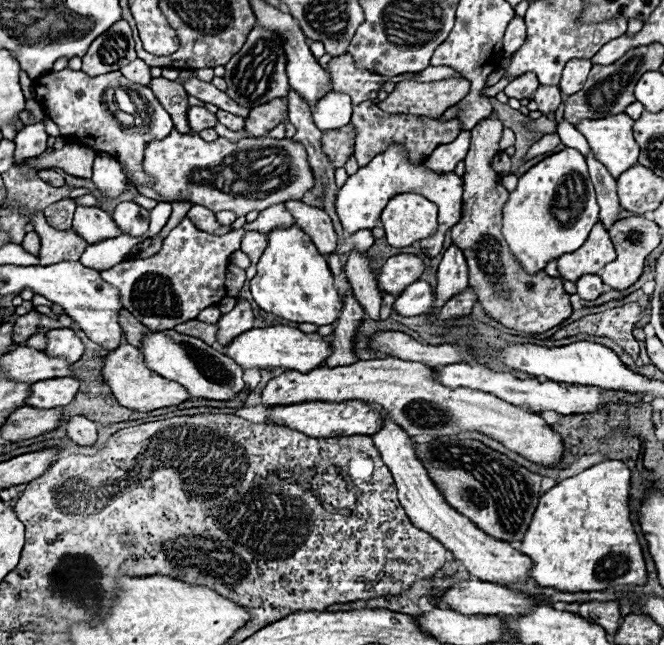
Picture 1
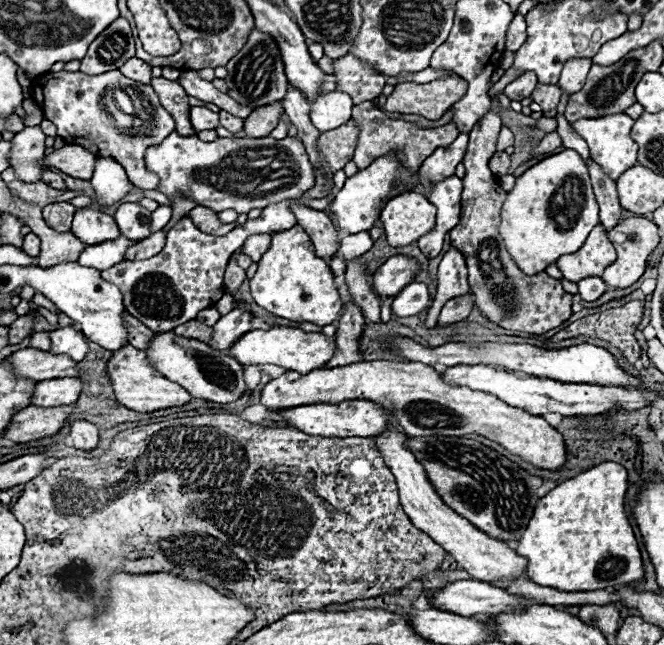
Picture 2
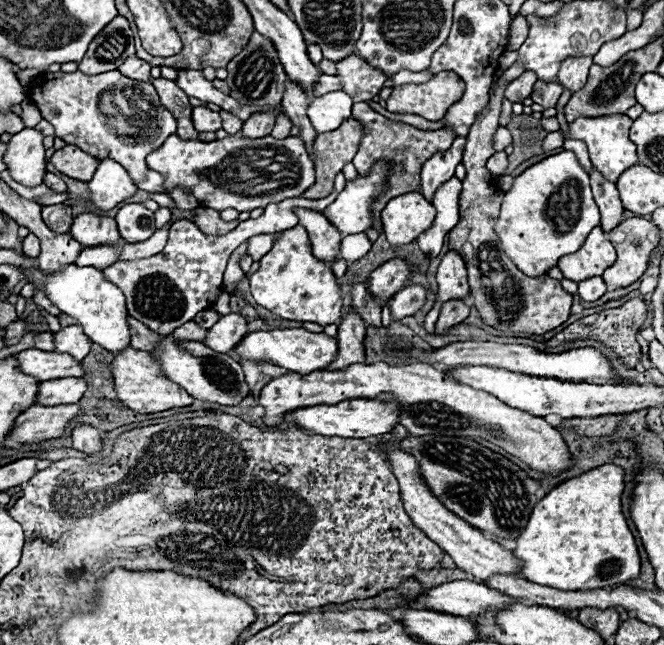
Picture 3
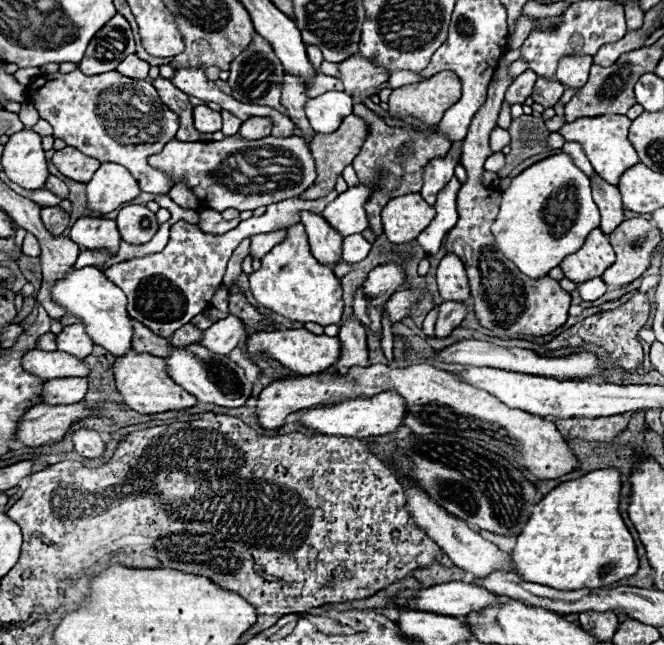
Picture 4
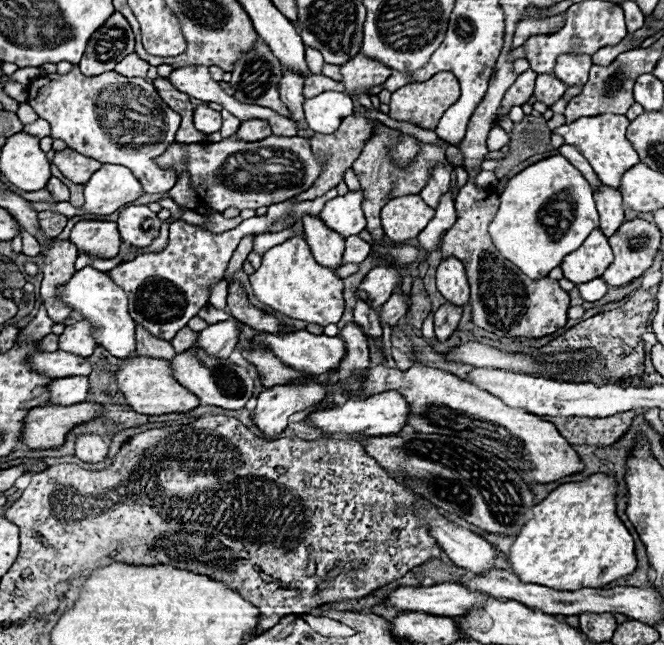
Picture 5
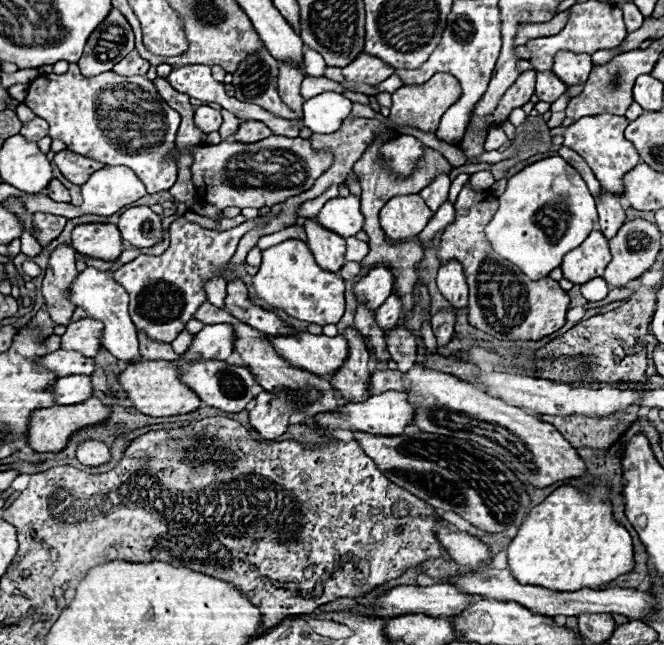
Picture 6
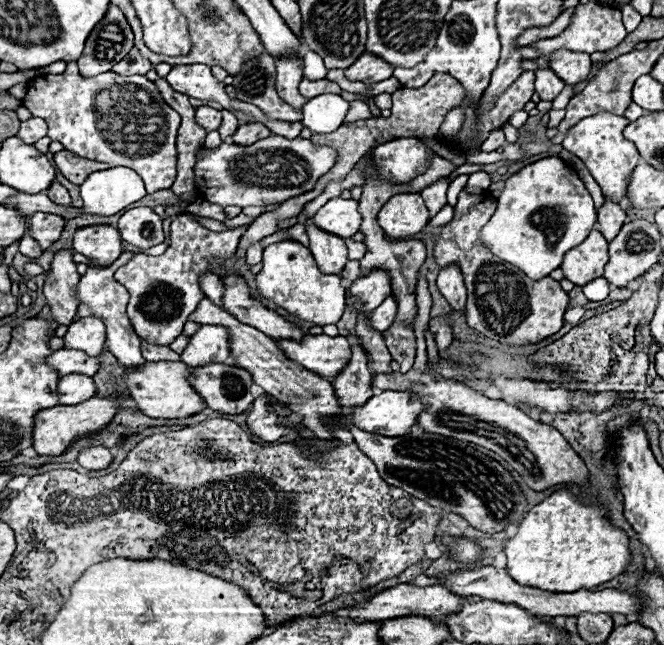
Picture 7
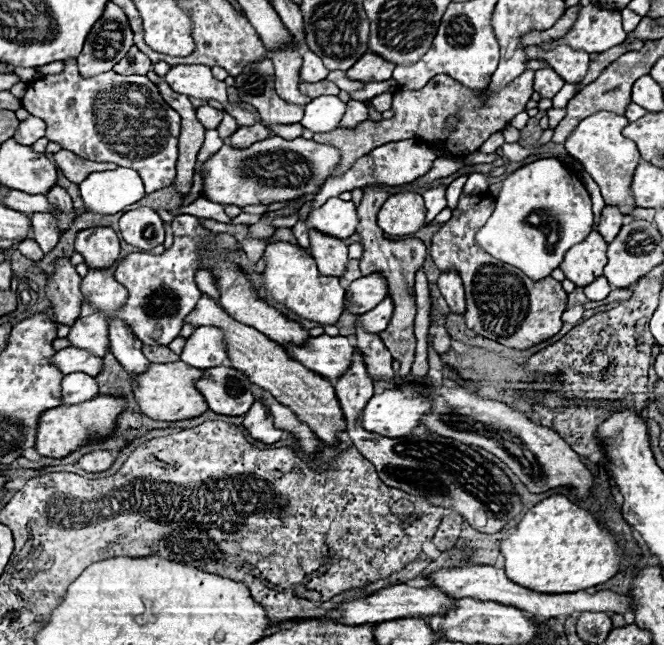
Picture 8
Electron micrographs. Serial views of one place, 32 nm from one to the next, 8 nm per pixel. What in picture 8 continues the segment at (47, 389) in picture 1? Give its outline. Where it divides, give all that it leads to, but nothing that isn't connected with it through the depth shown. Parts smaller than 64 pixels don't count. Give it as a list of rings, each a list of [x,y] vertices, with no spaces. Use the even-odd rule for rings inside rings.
[[[66,374],[62,380],[64,404],[80,404],[98,396],[98,382],[88,374]]]

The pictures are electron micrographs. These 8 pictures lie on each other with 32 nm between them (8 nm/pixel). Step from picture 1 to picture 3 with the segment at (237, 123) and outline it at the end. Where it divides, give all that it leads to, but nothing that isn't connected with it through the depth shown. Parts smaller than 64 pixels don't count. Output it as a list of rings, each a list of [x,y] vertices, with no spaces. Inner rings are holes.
[[[220,110],[220,116],[222,116],[222,128],[224,128],[228,134],[236,134],[236,132],[240,132],[240,126],[244,124],[240,118],[228,114],[226,110]]]

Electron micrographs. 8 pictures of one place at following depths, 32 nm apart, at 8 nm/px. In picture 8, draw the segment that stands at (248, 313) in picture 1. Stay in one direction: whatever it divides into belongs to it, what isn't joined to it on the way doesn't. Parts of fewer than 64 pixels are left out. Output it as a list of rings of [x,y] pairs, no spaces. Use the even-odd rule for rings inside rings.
[[[212,326],[196,328],[192,336],[186,338],[180,360],[196,368],[220,366],[226,360],[226,350],[224,350],[224,340],[220,330]]]

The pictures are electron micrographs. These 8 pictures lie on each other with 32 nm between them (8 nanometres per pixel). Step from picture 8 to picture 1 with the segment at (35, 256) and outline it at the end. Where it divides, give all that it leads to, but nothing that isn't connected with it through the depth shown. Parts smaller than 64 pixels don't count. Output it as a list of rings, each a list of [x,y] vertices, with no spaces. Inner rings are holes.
[[[28,232],[26,236],[24,236],[24,242],[22,242],[22,246],[26,248],[26,252],[30,252],[30,254],[38,254],[38,250],[40,250],[40,238],[34,234],[34,232]]]

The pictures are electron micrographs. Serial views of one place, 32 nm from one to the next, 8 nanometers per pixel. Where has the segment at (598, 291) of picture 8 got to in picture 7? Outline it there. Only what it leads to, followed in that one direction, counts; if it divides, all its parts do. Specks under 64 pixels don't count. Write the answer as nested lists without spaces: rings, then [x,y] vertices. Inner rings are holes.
[[[596,278],[594,282],[588,282],[584,288],[584,296],[592,302],[598,302],[598,300],[604,300],[610,292],[610,284],[606,282],[606,278]]]

